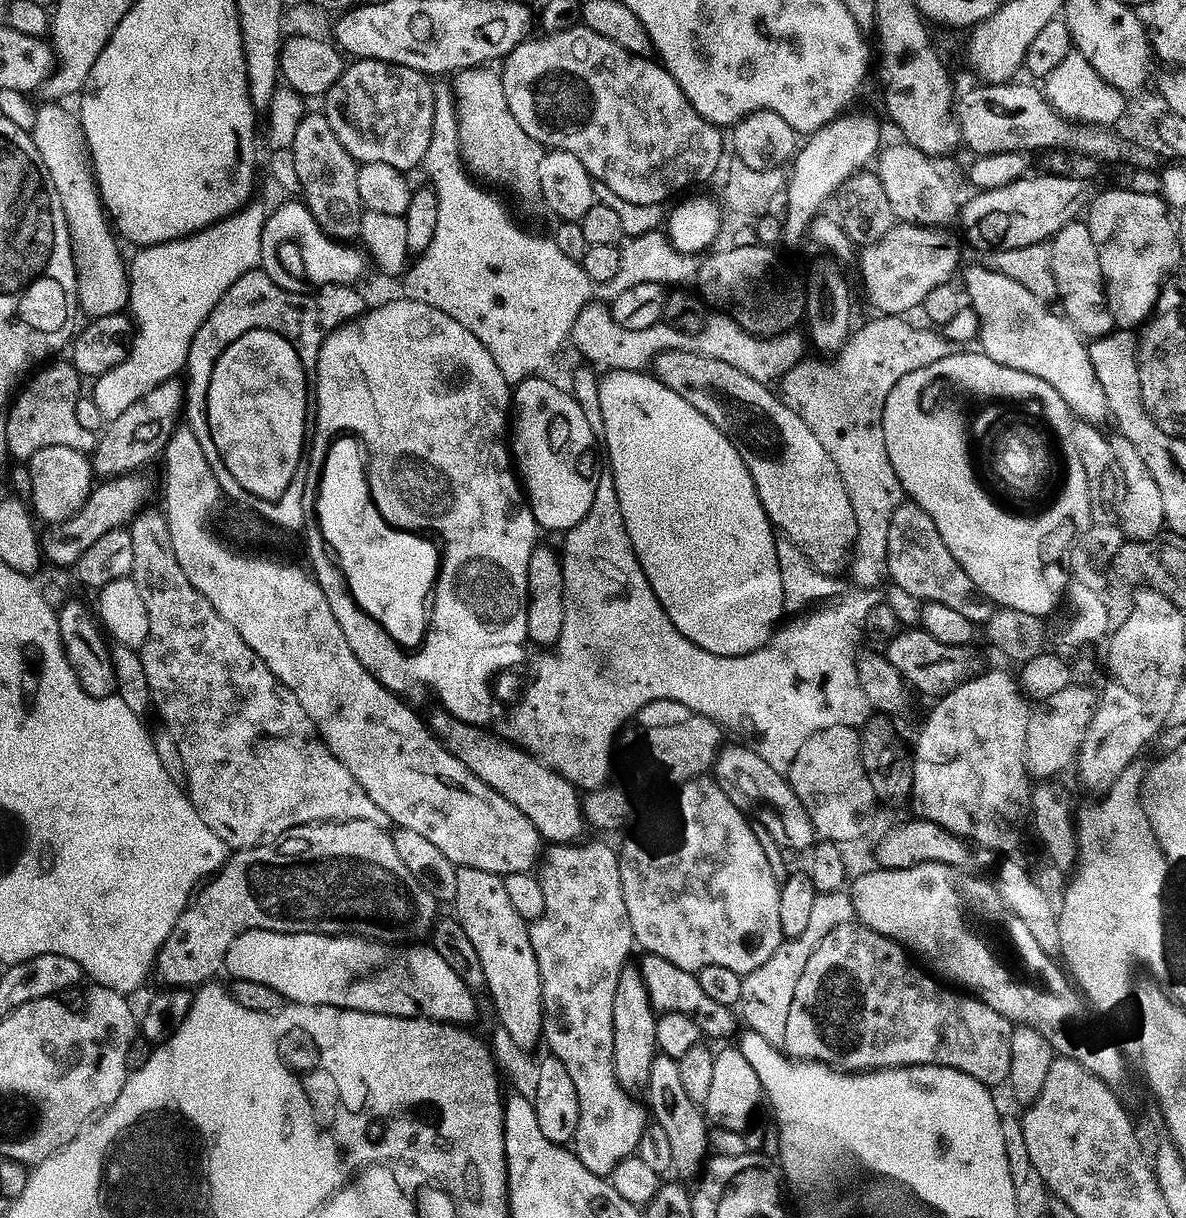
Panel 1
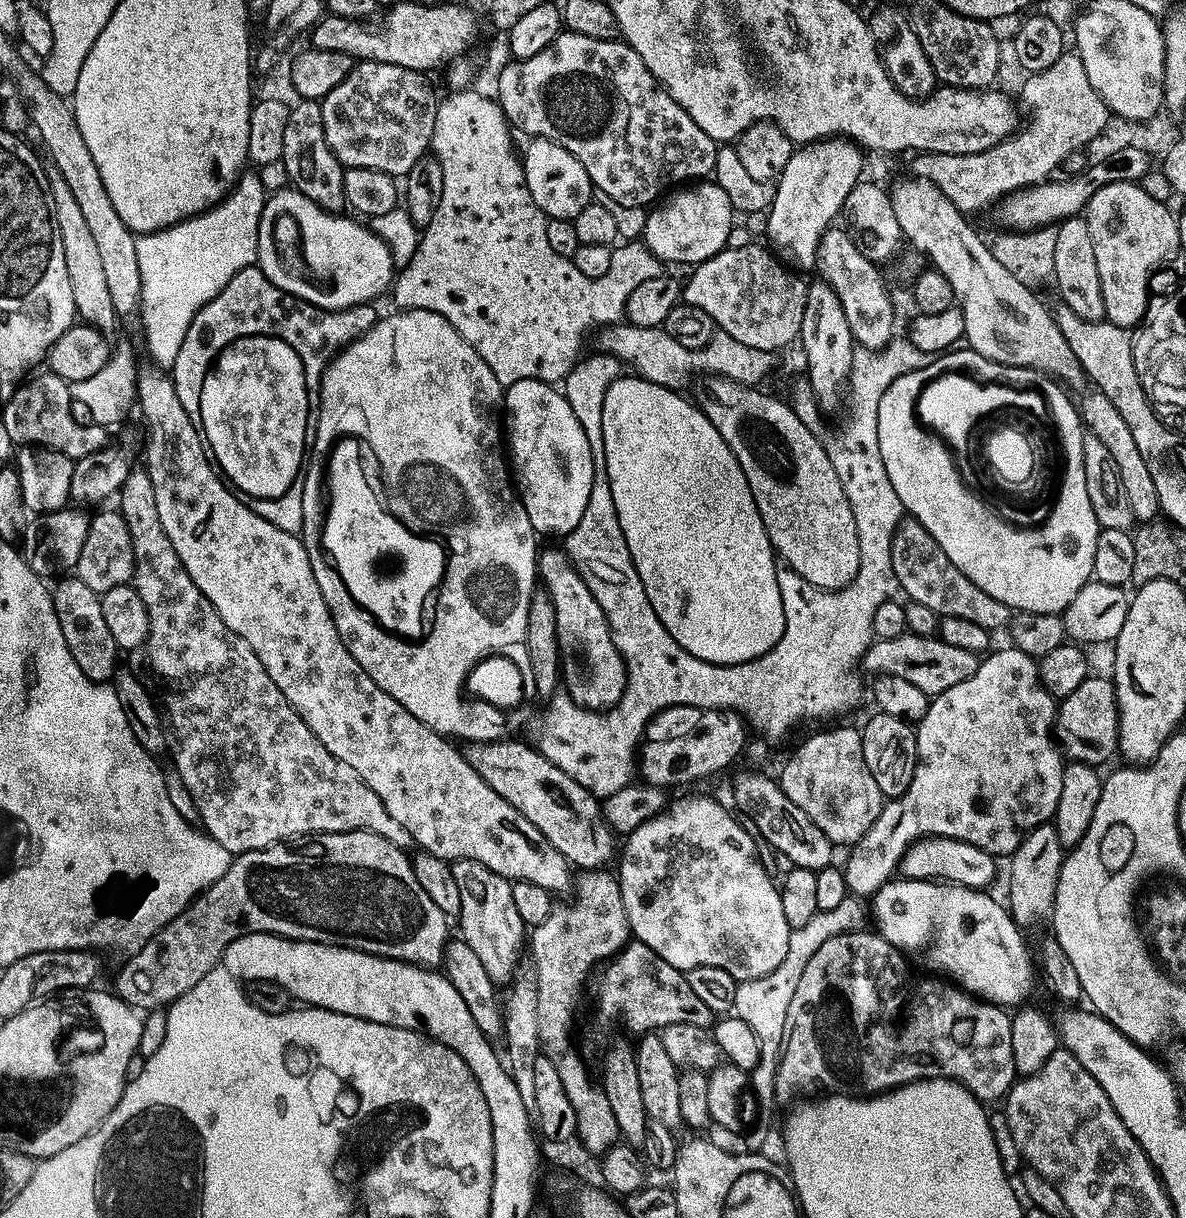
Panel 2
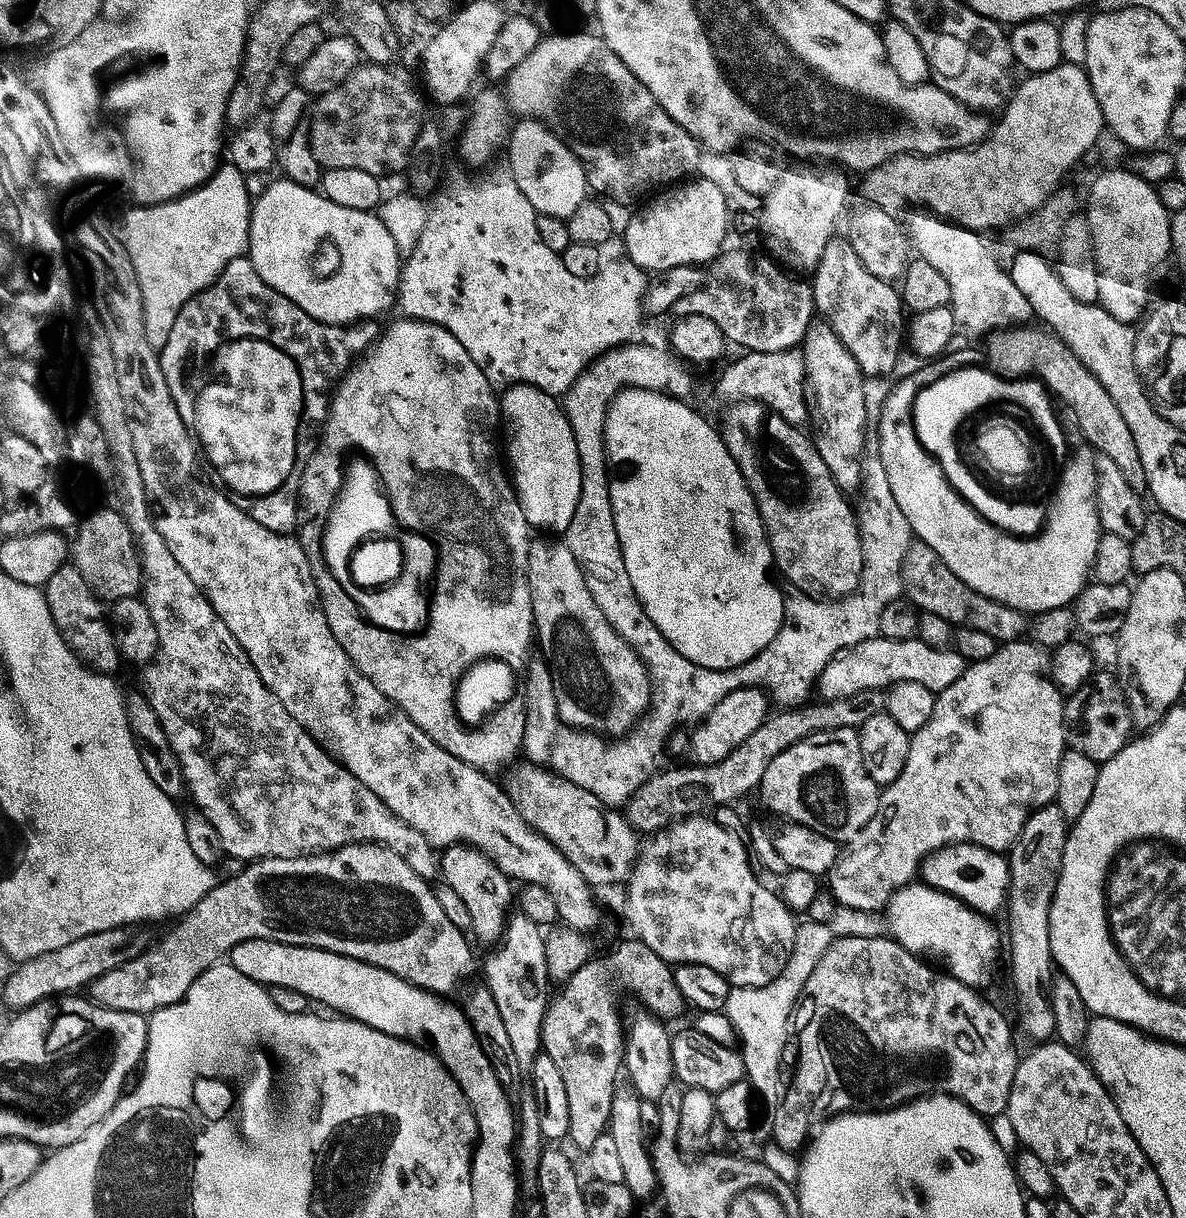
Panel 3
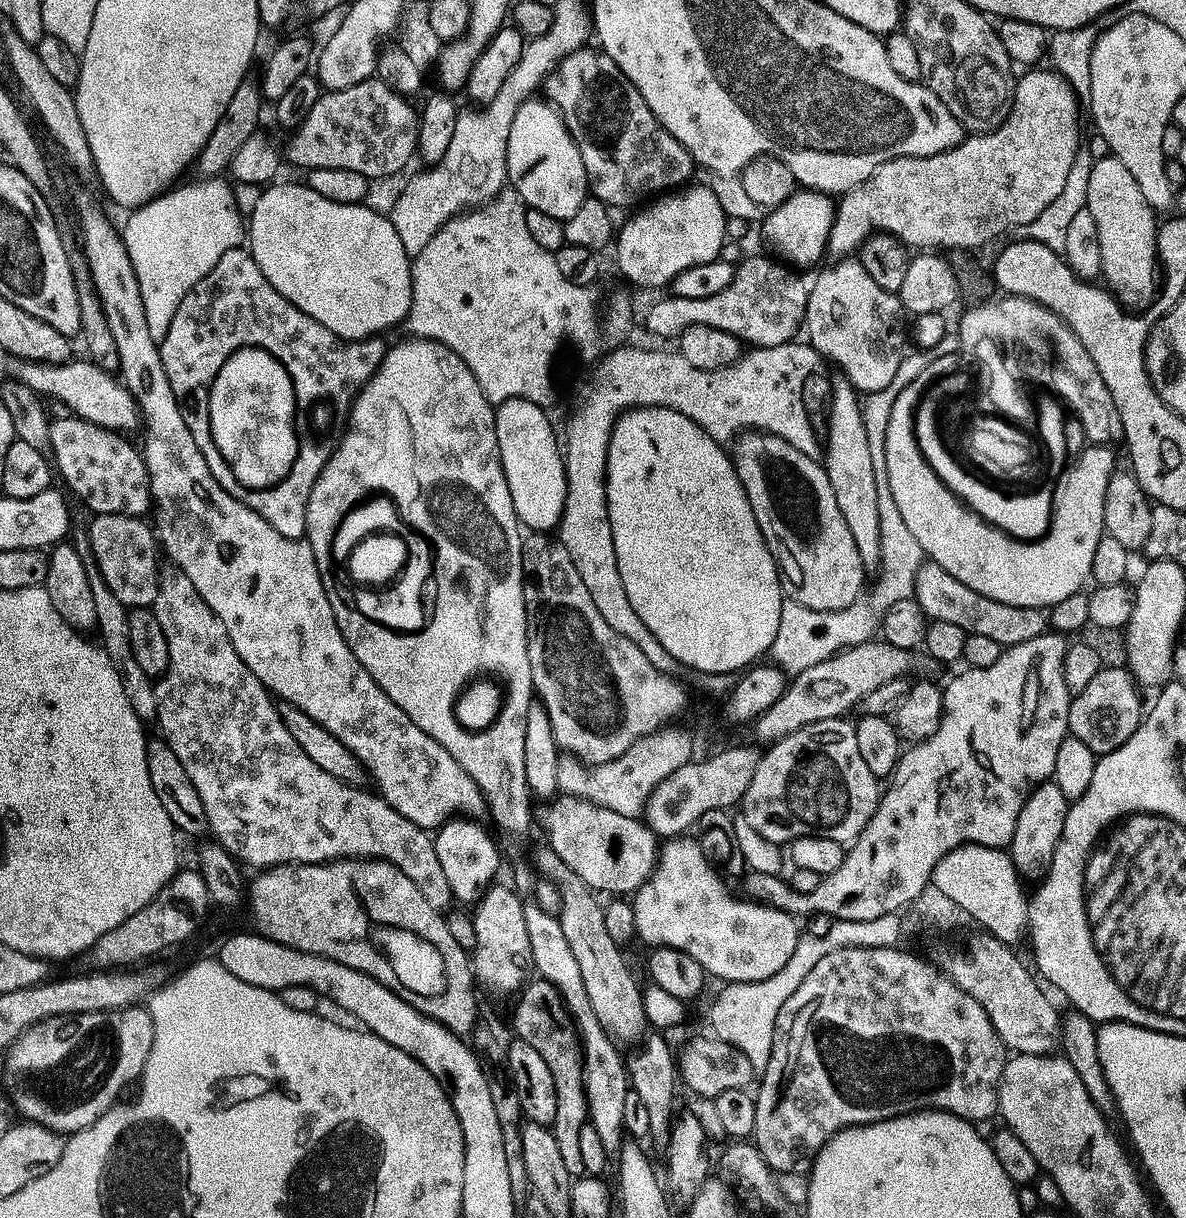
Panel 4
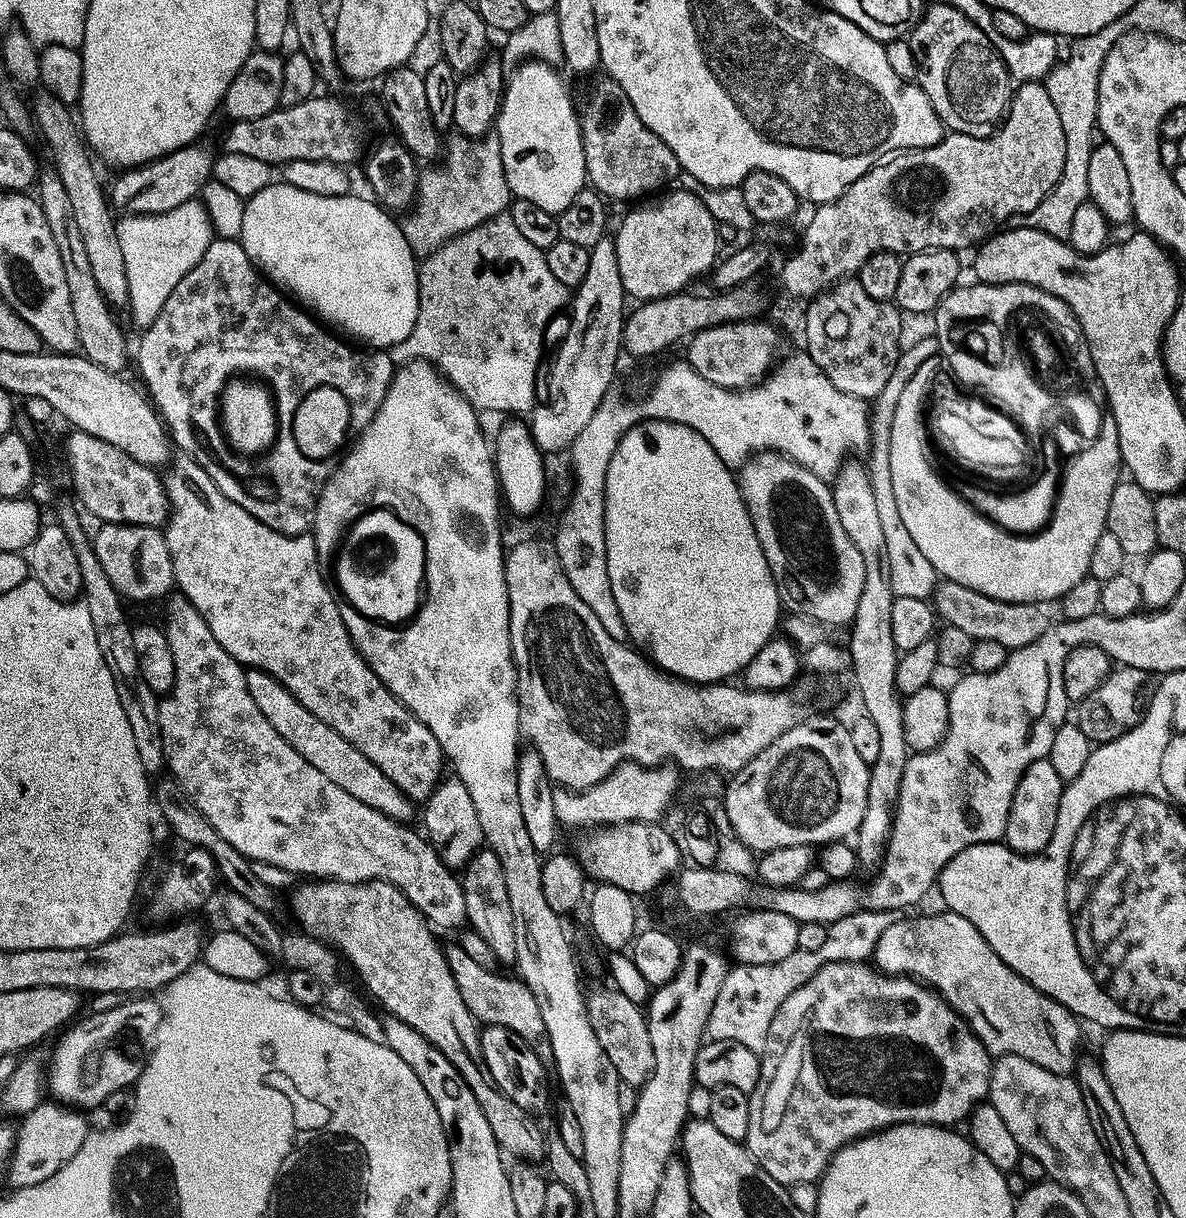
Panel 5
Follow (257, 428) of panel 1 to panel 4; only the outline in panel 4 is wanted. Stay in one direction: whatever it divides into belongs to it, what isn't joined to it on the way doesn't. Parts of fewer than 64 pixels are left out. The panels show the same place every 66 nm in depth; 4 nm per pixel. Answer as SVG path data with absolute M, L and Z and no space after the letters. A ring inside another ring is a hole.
M260 352L240 354L224 370L208 416L214 416L212 426L216 432L210 438L218 438L218 444L226 454L222 458L230 458L226 472L238 472L240 476L240 482L234 484L240 494L230 490L230 495L242 502L242 498L254 494L274 492L274 482L288 470L294 458L296 446L292 428L304 428L292 426L292 386L282 368Z

